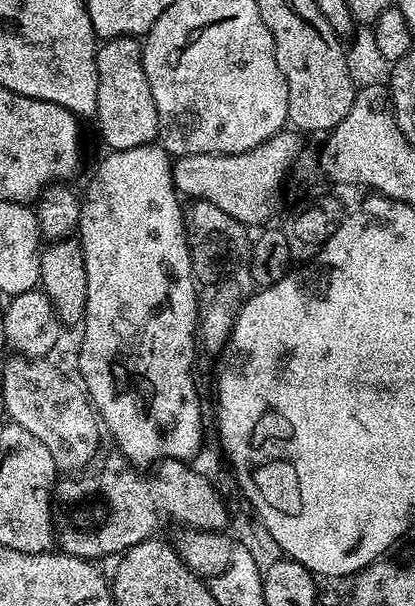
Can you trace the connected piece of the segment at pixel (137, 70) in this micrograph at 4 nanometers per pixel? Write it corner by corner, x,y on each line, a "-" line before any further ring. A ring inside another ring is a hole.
137,37
108,38
97,47
94,55
98,83
96,84
96,106
94,118
98,122
98,134
111,151
140,148
153,143
158,137
158,113
152,100
152,88
148,88
148,76
144,76
142,42

